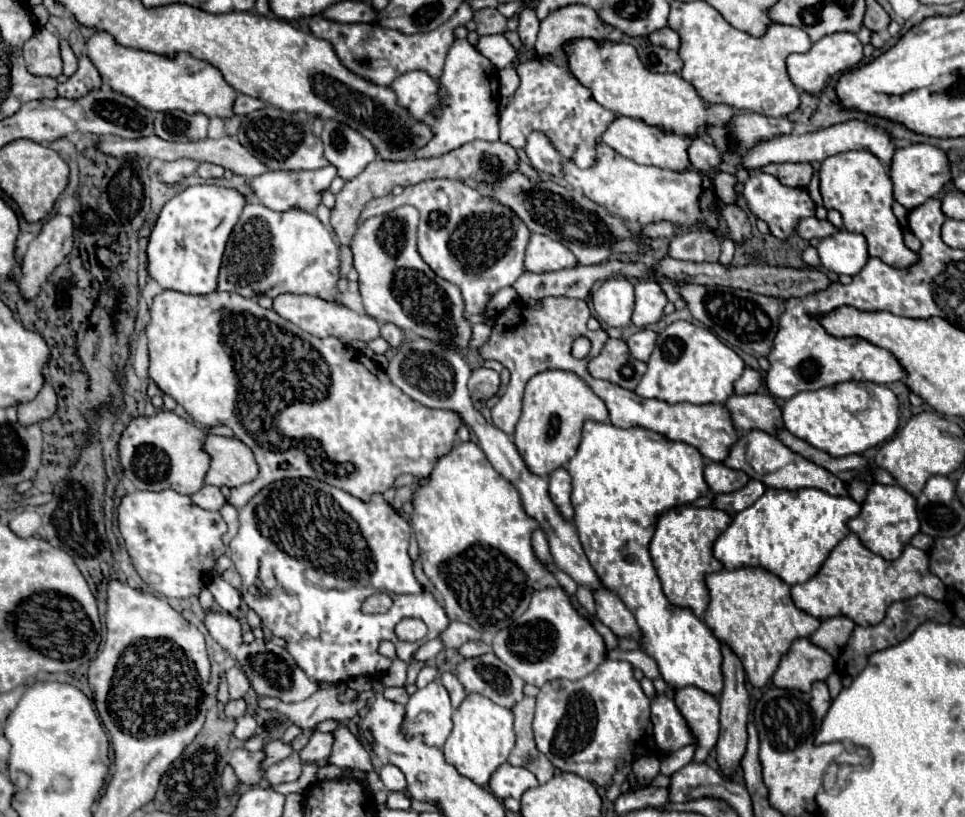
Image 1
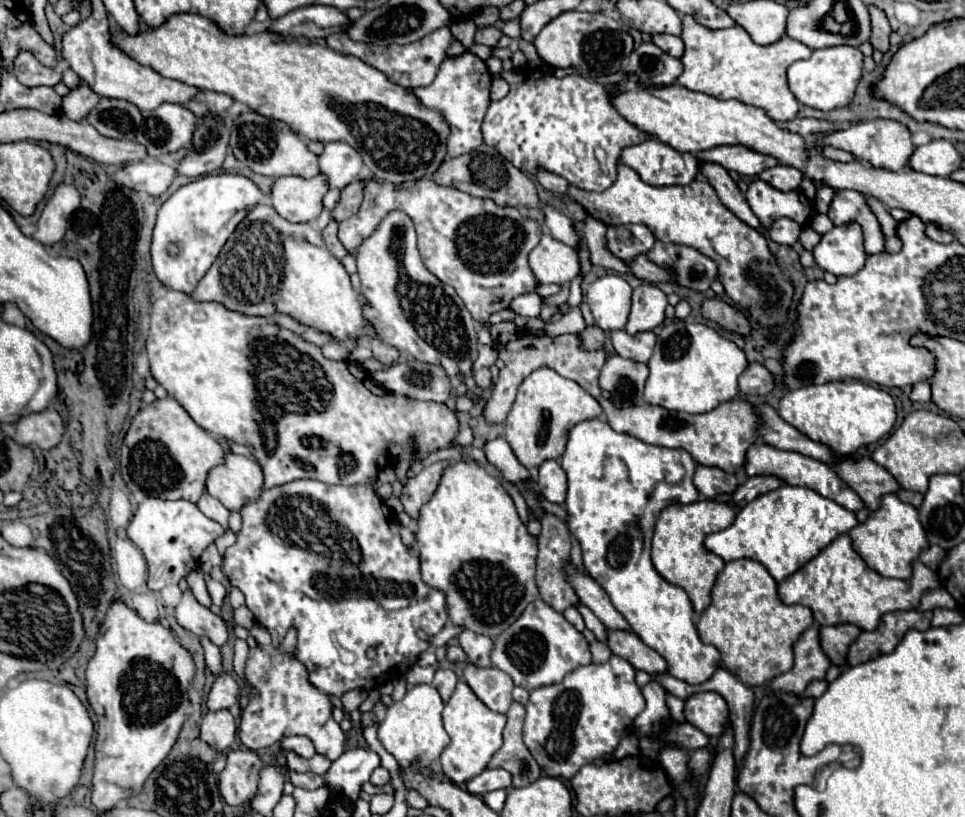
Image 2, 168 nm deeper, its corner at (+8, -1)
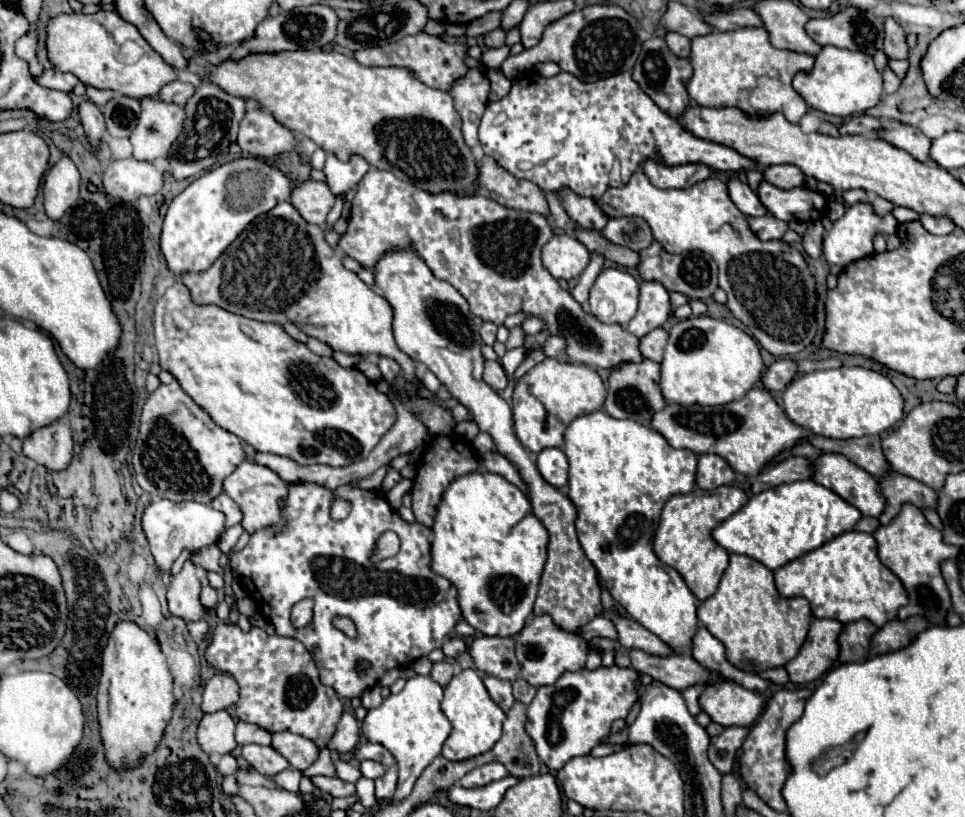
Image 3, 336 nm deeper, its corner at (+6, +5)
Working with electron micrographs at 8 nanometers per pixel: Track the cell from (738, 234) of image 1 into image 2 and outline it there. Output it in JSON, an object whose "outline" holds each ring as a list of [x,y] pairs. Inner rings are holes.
{"outline":[[[622,163],[618,165],[618,179],[610,189],[602,193],[586,193],[570,185],[570,197],[574,197],[590,217],[602,221],[604,225],[644,223],[658,241],[698,249],[716,261],[718,281],[724,285],[726,295],[742,313],[746,313],[748,319],[770,331],[788,323],[794,297],[790,277],[778,267],[764,235],[738,221],[738,217],[734,217],[720,203],[714,187],[708,185],[708,181],[696,179],[684,187],[652,187],[646,185],[638,173],[634,173],[634,169]]]}

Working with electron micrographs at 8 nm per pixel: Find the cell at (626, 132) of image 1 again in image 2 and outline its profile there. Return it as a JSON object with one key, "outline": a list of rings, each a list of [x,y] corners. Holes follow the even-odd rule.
{"outline":[[[656,139],[624,149],[622,163],[632,167],[644,183],[656,187],[688,185],[700,171],[698,159],[694,159],[694,155],[678,153],[670,145]]]}

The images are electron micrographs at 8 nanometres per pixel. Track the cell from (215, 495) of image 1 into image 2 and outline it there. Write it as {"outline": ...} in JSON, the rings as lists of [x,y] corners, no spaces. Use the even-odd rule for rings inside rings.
{"outline":[[[204,493],[196,505],[198,505],[198,509],[200,509],[206,517],[218,521],[218,523],[224,527],[224,531],[228,531],[228,517],[230,517],[230,511],[228,511],[216,497],[212,497],[210,493]]]}

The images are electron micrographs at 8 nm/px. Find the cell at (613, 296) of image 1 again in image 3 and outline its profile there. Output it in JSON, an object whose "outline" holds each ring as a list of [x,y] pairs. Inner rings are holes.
{"outline":[[[602,269],[590,289],[590,313],[602,323],[626,327],[636,315],[638,281],[624,269]]]}

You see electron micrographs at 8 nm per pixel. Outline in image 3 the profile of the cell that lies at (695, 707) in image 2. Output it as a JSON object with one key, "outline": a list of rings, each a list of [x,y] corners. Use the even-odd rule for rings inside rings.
{"outline":[[[732,681],[708,685],[700,695],[700,709],[722,727],[750,727],[762,711],[762,695]]]}

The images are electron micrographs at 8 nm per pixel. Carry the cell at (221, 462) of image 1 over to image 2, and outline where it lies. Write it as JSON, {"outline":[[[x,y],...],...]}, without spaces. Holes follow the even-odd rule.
{"outline":[[[228,453],[224,465],[210,471],[206,489],[230,511],[240,511],[244,505],[260,499],[262,483],[264,475],[258,461]]]}

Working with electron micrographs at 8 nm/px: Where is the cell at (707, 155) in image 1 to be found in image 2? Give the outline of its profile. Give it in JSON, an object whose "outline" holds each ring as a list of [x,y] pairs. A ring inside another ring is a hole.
{"outline":[[[702,163],[700,167],[702,175],[710,181],[710,185],[716,189],[720,201],[740,219],[744,221],[746,225],[758,229],[760,227],[760,221],[758,217],[752,213],[744,193],[738,189],[738,185],[734,183],[734,179],[728,175],[726,169],[722,169],[720,165],[714,165],[714,163]]]}

